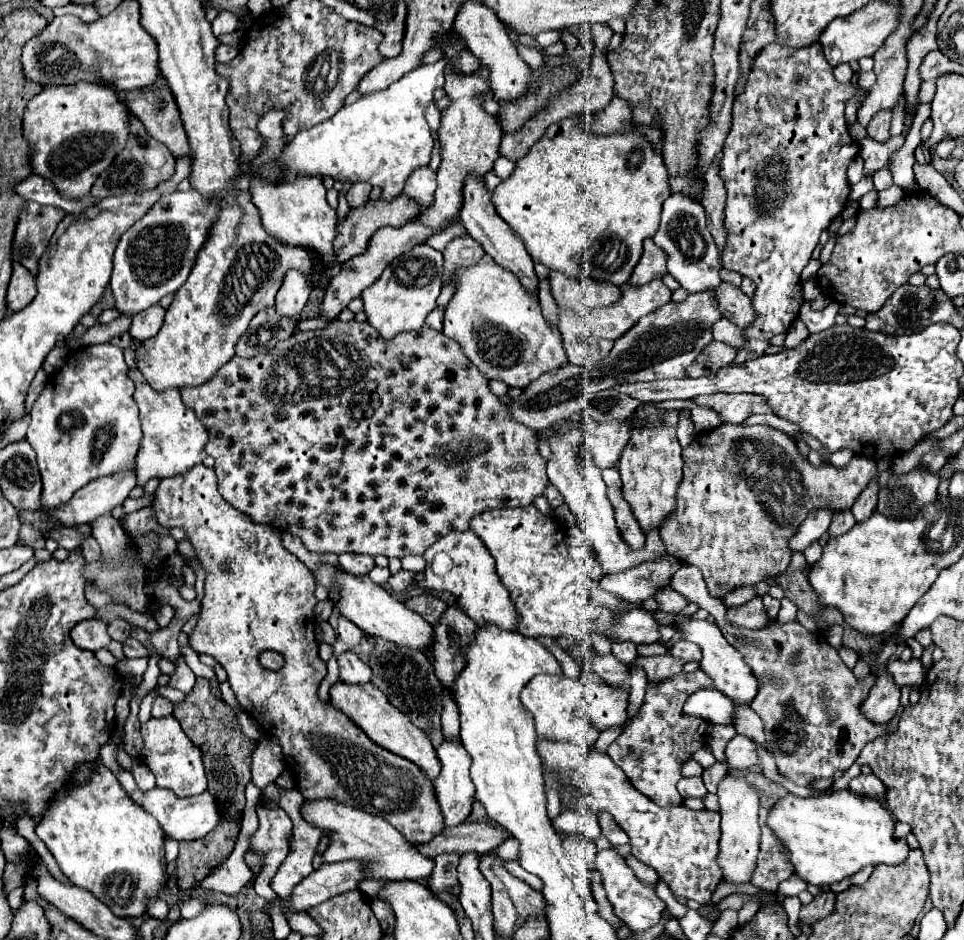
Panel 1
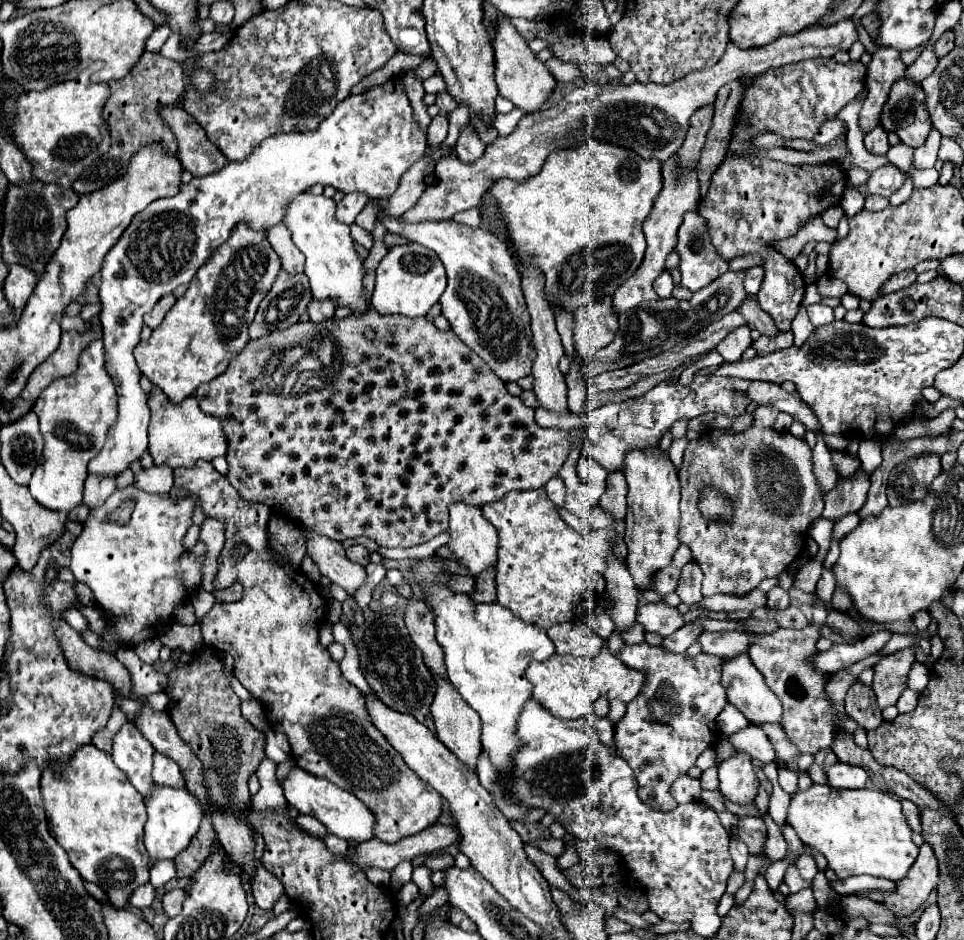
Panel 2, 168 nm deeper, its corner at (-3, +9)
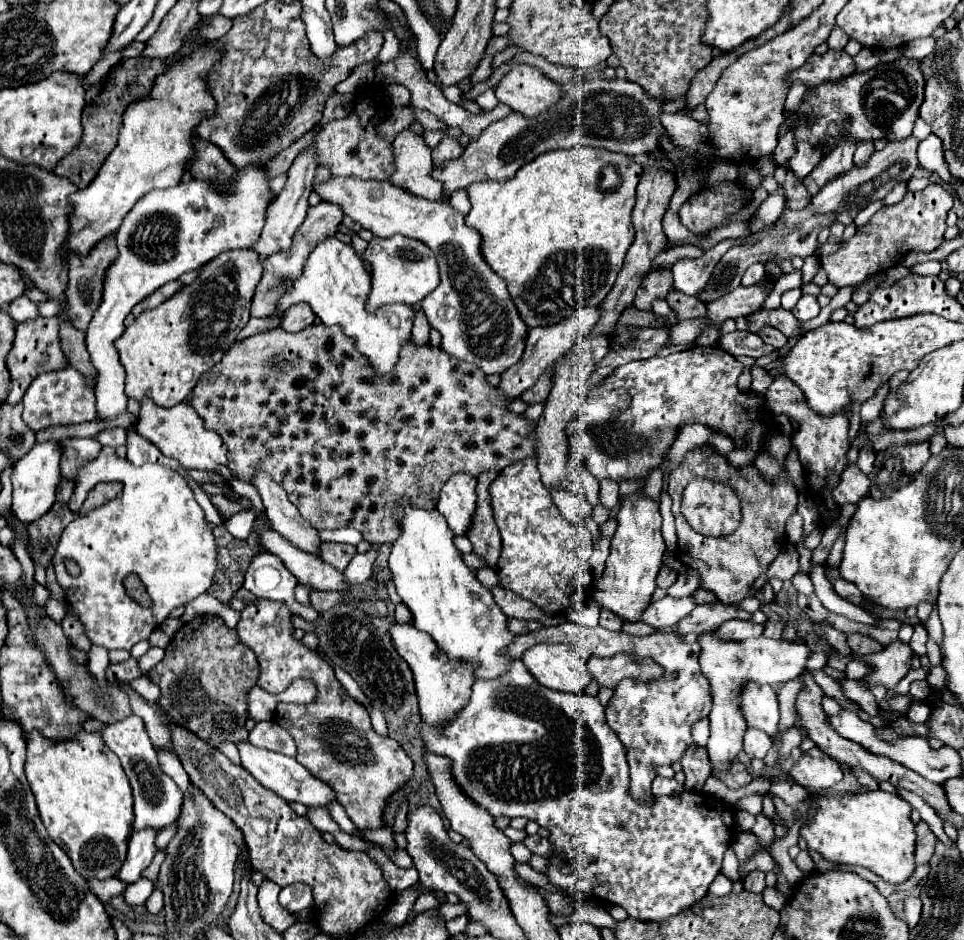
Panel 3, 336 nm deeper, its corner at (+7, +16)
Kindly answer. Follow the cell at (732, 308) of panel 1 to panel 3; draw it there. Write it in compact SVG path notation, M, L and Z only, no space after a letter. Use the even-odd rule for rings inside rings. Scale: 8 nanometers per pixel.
M762 326L762 328L758 330L758 336L760 336L766 344L772 344L774 348L782 348L782 346L786 346L786 342L788 342L788 338L786 338L780 330L776 330L776 328L772 328L772 326Z

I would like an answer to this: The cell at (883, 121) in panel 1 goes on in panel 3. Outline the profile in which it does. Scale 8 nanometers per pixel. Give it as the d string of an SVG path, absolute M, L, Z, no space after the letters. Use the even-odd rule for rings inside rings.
M862 140L862 142L858 144L858 148L856 148L854 164L858 164L858 166L866 164L866 160L872 156L872 152L874 152L874 142L872 142L872 140Z

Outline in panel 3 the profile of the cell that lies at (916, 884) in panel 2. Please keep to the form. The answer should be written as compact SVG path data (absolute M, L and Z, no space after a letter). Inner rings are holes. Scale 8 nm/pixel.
M926 822L916 824L916 852L914 852L914 860L916 860L918 866L920 864L928 864L928 860L934 854L934 842L936 842L936 836L928 828L928 824Z

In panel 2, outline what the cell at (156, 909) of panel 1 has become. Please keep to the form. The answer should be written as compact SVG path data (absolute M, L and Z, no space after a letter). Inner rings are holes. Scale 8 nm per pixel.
M146 883L144 887L138 887L134 893L132 893L132 899L130 899L130 905L136 907L136 909L144 909L144 907L150 907L152 901L154 901L154 887L150 883Z

